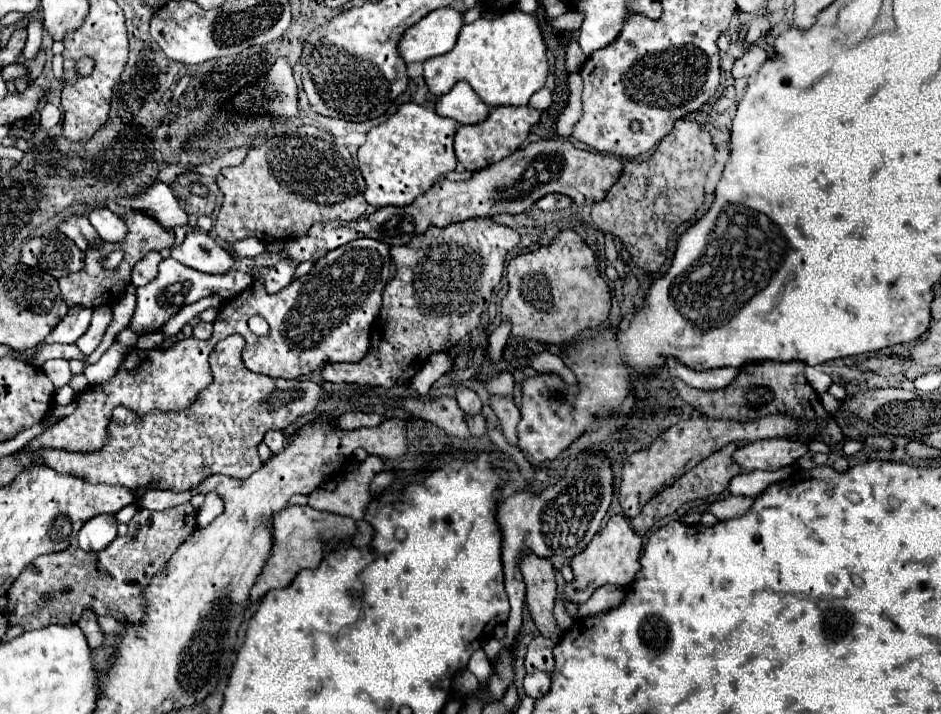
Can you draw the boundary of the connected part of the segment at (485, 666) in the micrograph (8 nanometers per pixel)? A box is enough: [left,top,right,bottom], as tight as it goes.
[467,650,491,682]

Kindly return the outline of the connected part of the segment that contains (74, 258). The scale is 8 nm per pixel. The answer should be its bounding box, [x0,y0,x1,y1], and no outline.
[21,232,85,280]

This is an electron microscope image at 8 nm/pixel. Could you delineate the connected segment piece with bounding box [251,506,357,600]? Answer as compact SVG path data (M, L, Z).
M287 506L285 510L273 516L273 538L275 538L273 554L251 590L251 600L265 596L267 590L289 586L295 574L303 568L317 568L321 564L327 542L353 538L355 532L357 532L357 526L353 518L337 516L333 512L321 512L311 506Z

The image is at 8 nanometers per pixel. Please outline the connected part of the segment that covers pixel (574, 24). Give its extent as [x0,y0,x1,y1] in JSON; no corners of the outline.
[551,8,583,32]

